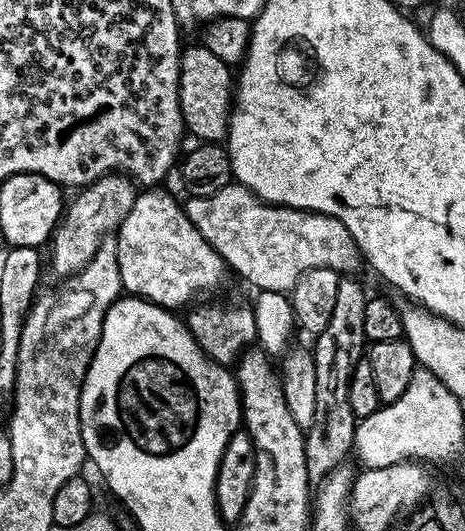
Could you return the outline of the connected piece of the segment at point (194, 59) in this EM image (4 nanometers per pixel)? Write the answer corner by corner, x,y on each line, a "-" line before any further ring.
203,45
187,46
181,51
181,69
178,73
178,99
185,130
197,141
221,141
229,126
231,100
235,94
235,79
230,64
219,61
211,49

